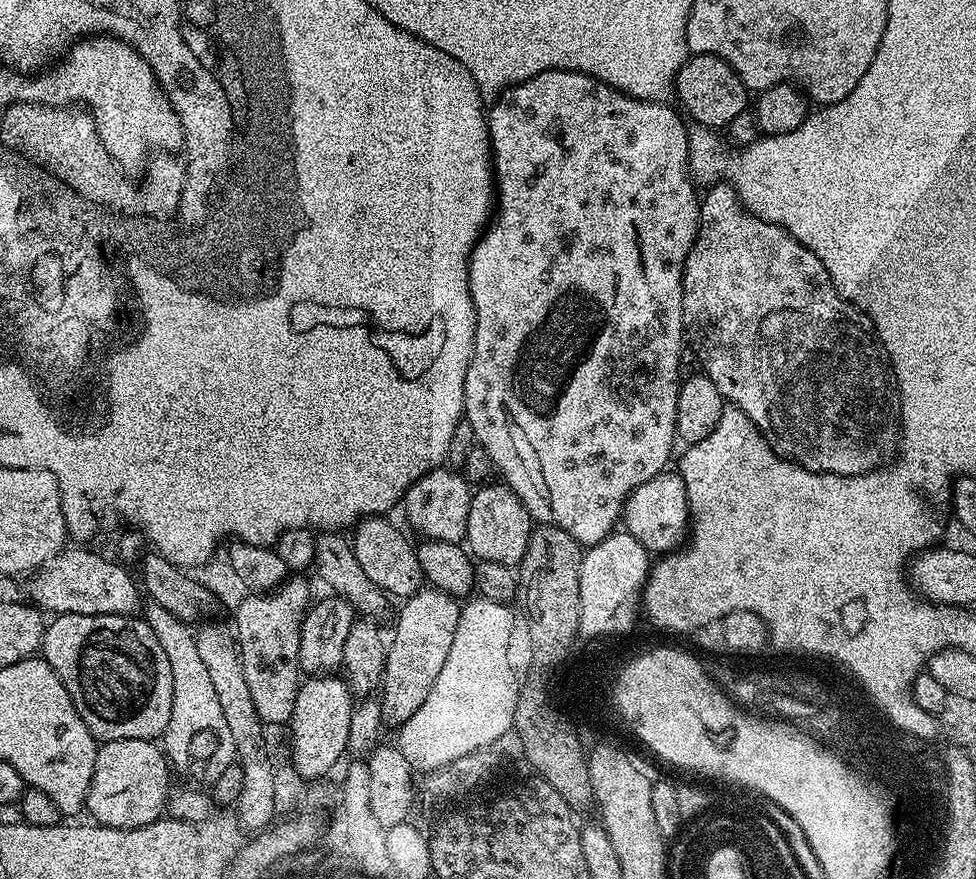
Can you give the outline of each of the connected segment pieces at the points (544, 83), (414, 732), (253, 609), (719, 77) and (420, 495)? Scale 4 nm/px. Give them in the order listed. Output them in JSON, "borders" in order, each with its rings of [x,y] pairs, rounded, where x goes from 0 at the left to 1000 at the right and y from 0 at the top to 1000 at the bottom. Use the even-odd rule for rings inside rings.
{"borders":[[[[564,77],[561,81],[551,84],[534,96],[527,96],[524,100],[516,101],[512,106],[508,118],[499,124],[500,156],[504,163],[504,190],[506,192],[506,218],[510,224],[510,235],[506,241],[506,249],[502,258],[493,267],[484,282],[484,289],[480,297],[480,332],[484,337],[484,347],[488,354],[488,379],[486,380],[486,398],[482,407],[482,416],[477,421],[477,439],[475,440],[475,472],[474,477],[486,485],[488,504],[502,516],[507,536],[514,540],[515,549],[531,562],[535,576],[544,585],[550,597],[563,596],[580,603],[596,621],[606,621],[617,617],[625,606],[632,604],[639,586],[639,573],[643,564],[658,548],[666,548],[670,539],[681,536],[685,531],[684,522],[689,519],[689,504],[694,504],[692,471],[695,469],[695,451],[699,427],[697,428],[697,404],[703,400],[703,379],[701,375],[701,358],[699,357],[699,321],[701,320],[701,299],[707,289],[707,280],[713,270],[713,263],[717,256],[718,224],[713,223],[714,210],[705,195],[705,151],[706,142],[702,133],[688,117],[671,118],[665,114],[652,114],[623,96],[601,86],[595,82],[581,82]]],[[[489,677],[487,681],[481,681],[481,687],[476,686],[472,691],[469,717],[465,717],[465,735],[461,735],[461,744],[436,799],[432,799],[427,810],[420,812],[418,820],[408,829],[409,853],[416,860],[423,879],[442,881],[451,874],[459,874],[461,867],[467,867],[477,858],[503,852],[503,846],[510,845],[519,833],[526,832],[527,808],[531,808],[534,775],[529,774],[528,762],[520,757],[520,724],[528,721],[531,701],[528,695],[524,696],[520,687],[504,685],[494,677]]],[[[307,653],[296,654],[290,664],[277,673],[251,677],[251,683],[242,692],[240,722],[242,735],[246,738],[248,767],[252,767],[252,780],[256,780],[260,808],[264,808],[275,826],[294,825],[298,820],[301,799],[309,777],[306,755],[307,710],[321,681],[310,658]]],[[[709,61],[695,80],[691,109],[694,115],[697,113],[696,122],[710,142],[742,148],[748,139],[752,139],[752,134],[756,134],[756,130],[760,130],[767,122],[768,101],[740,66],[727,61]]],[[[458,530],[438,537],[428,548],[424,548],[414,560],[412,579],[418,596],[427,605],[427,611],[435,614],[456,614],[471,617],[477,608],[477,589],[482,589],[482,571],[485,556],[481,547],[470,536]]]]}

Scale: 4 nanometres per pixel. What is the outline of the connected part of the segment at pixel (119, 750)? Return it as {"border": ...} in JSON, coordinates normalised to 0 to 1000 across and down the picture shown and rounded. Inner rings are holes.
{"border":[[[141,840],[106,843],[99,850],[96,862],[96,885],[90,900],[89,927],[94,927],[93,932],[99,939],[115,942],[143,942],[160,935],[169,927],[174,904],[172,874],[174,875],[174,866],[163,845]]]}

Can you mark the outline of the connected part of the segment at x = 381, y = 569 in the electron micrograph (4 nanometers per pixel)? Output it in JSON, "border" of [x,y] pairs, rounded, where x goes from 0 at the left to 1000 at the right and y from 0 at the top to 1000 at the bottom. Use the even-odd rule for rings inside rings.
{"border":[[[393,587],[373,588],[361,605],[361,623],[364,635],[370,641],[372,652],[397,677],[417,680],[434,667],[434,650],[428,639],[426,622],[412,604]]]}

